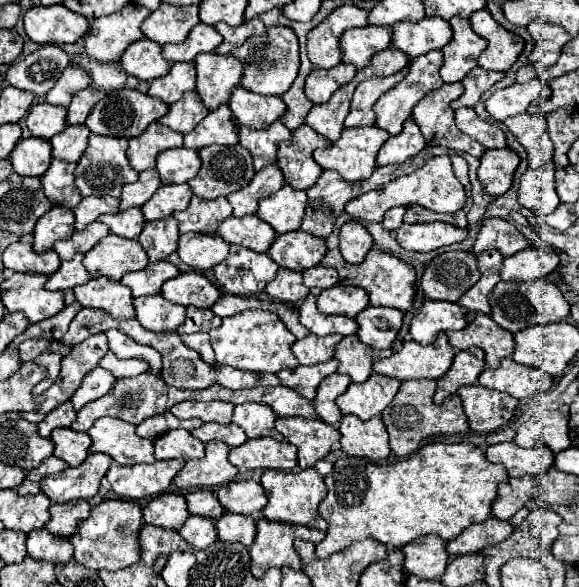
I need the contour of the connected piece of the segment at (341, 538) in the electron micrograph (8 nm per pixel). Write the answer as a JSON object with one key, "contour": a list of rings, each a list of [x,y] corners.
{"contour":[[[428,443],[408,459],[394,465],[374,465],[366,459],[352,457],[338,459],[334,463],[334,471],[328,473],[324,479],[328,495],[320,503],[318,511],[328,523],[328,533],[326,539],[316,545],[316,555],[320,559],[342,551],[354,541],[362,541],[368,537],[384,543],[388,549],[400,549],[406,543],[430,533],[436,533],[444,541],[450,541],[472,523],[480,523],[490,517],[490,507],[498,493],[498,485],[500,481],[508,481],[508,473],[506,469],[502,469],[502,465],[486,461],[484,451],[472,443]]]}

